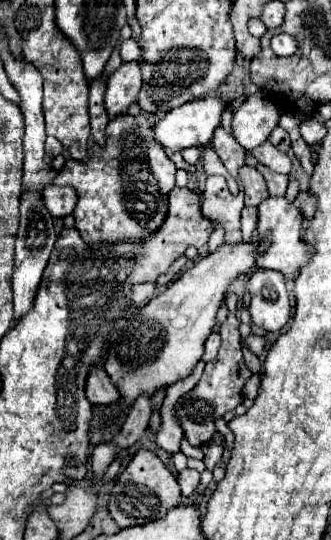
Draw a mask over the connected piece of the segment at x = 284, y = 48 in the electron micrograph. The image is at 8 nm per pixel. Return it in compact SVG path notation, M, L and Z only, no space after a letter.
M277 34L271 38L271 50L277 56L291 56L297 50L297 42L289 34Z

